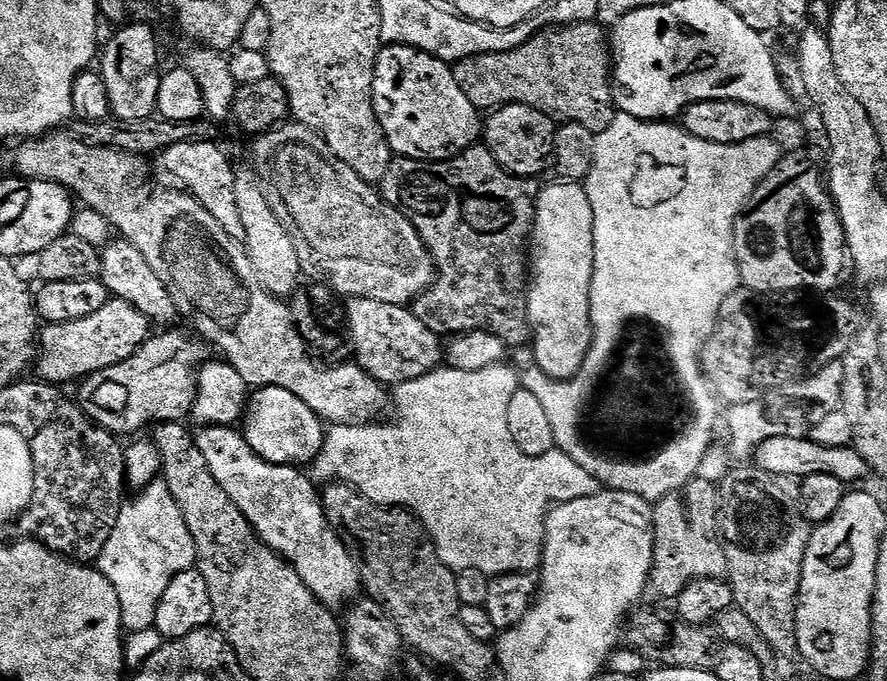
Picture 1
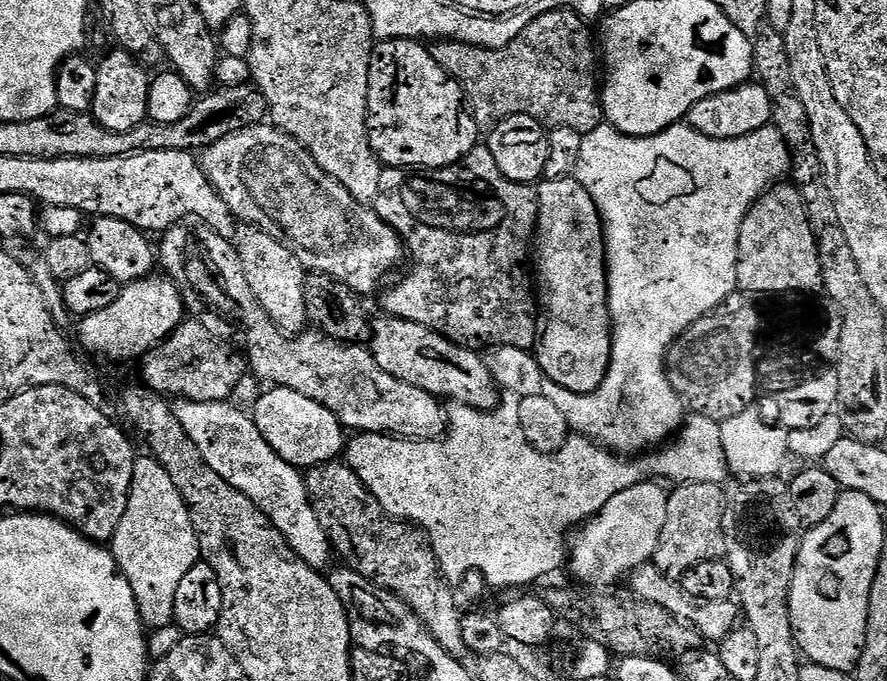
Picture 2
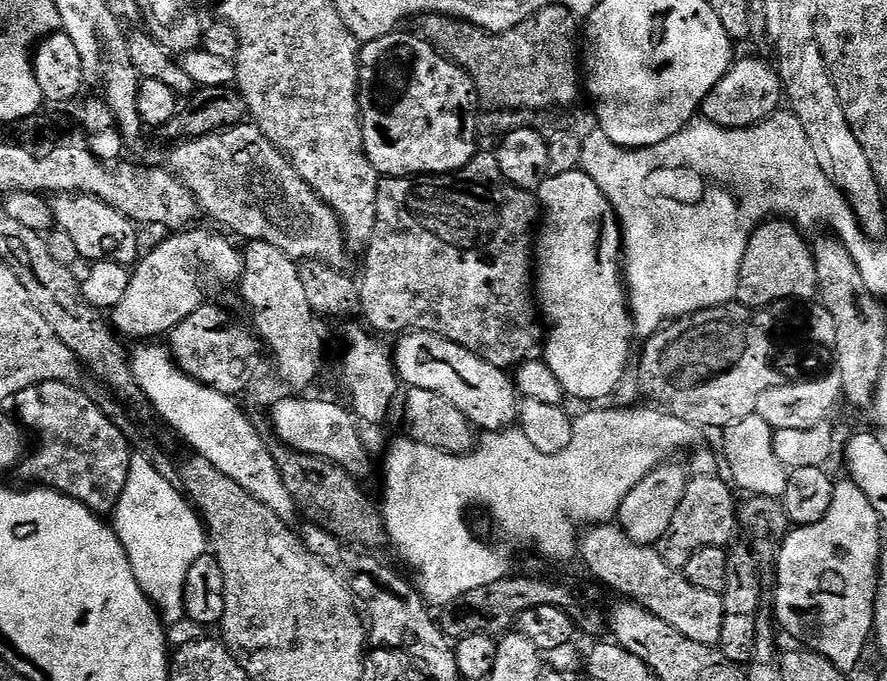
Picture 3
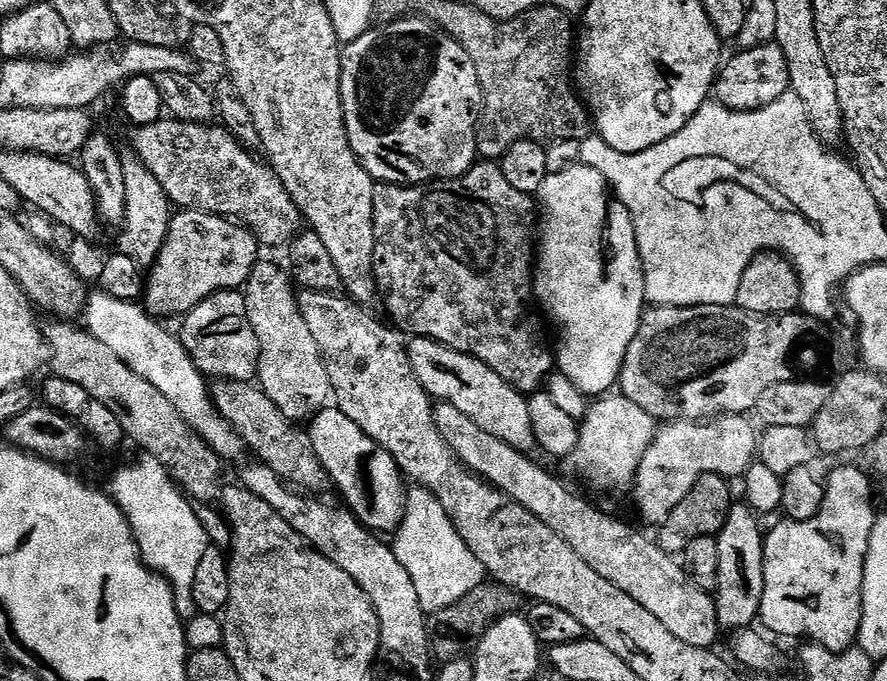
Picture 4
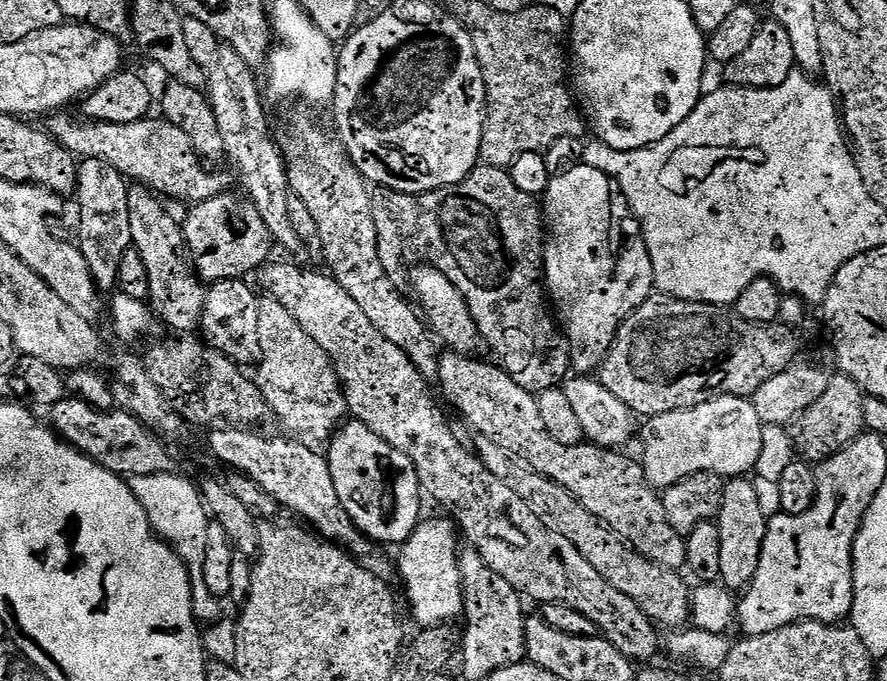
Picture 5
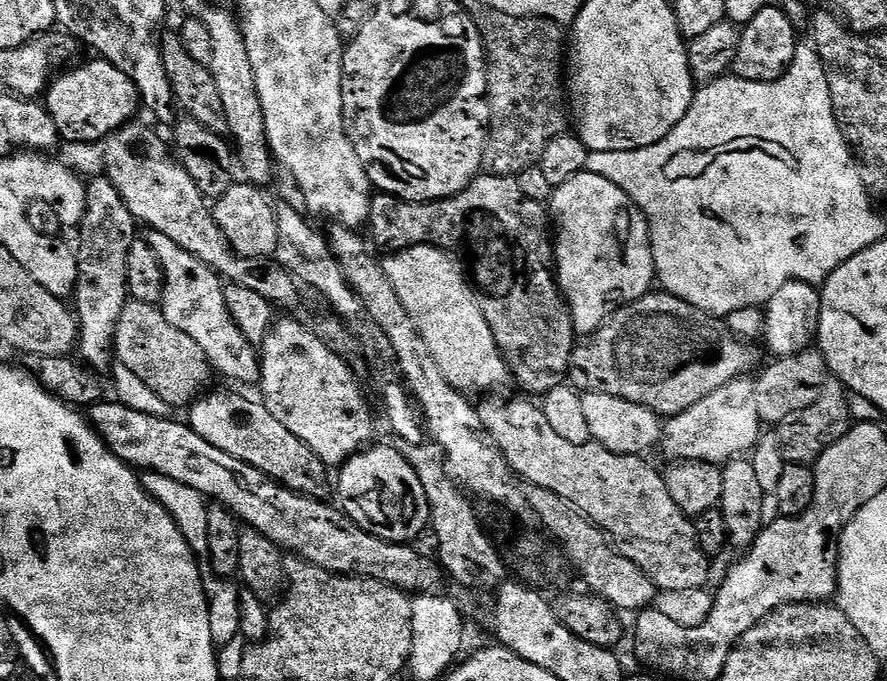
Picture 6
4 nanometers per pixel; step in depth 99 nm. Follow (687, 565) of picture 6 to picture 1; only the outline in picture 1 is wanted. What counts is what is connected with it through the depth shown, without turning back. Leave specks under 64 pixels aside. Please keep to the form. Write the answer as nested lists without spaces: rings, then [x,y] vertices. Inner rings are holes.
[[[351,297],[346,304],[346,336],[356,351],[355,363],[379,384],[395,386],[422,378],[442,364],[442,340],[413,314],[411,307]]]

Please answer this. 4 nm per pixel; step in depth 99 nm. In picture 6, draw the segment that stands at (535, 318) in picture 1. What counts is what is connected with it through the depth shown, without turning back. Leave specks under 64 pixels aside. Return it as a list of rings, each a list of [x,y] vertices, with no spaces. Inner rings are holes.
[[[587,170],[552,193],[556,282],[581,337],[591,337],[620,308],[653,291],[656,267],[648,220],[614,182]]]

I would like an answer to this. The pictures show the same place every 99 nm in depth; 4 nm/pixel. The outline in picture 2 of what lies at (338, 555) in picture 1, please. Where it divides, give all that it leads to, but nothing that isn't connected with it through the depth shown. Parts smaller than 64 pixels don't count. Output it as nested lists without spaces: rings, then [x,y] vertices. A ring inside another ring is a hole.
[[[180,400],[175,405],[178,422],[190,434],[190,442],[198,446],[202,458],[221,478],[226,478],[234,490],[242,490],[270,522],[286,538],[286,542],[303,558],[311,568],[324,570],[334,560],[334,549],[328,541],[326,530],[322,530],[322,522],[318,522],[318,514],[314,514],[314,506],[308,497],[301,469],[290,462],[278,458],[274,450],[262,438],[256,421],[247,411],[239,412],[235,403],[194,402]]]

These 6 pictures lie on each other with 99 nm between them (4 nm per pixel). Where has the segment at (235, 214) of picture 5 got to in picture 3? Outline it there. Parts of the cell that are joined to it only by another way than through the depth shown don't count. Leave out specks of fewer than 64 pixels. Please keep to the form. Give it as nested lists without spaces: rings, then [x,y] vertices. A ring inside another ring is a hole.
[[[192,226],[169,235],[172,237],[162,241],[157,248],[149,252],[147,249],[135,265],[122,302],[111,309],[111,327],[121,337],[133,336],[133,341],[148,342],[153,338],[167,337],[183,320],[190,318],[190,314],[200,309],[206,300],[204,280],[200,277],[199,266],[192,261],[191,252],[204,256],[204,264],[214,279],[235,285],[244,274],[243,251],[239,247],[235,248],[227,240],[227,235],[216,232],[203,232],[200,226]]]

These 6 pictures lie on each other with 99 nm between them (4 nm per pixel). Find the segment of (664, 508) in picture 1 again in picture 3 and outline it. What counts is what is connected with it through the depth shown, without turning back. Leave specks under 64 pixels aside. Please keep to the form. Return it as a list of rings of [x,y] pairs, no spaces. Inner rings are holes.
[[[693,475],[689,479],[682,502],[678,502],[678,510],[674,510],[674,519],[664,537],[658,541],[660,556],[671,568],[683,569],[694,550],[706,546],[724,548],[733,543],[732,535],[738,532],[738,500],[732,497],[733,485],[720,479],[719,475]]]

